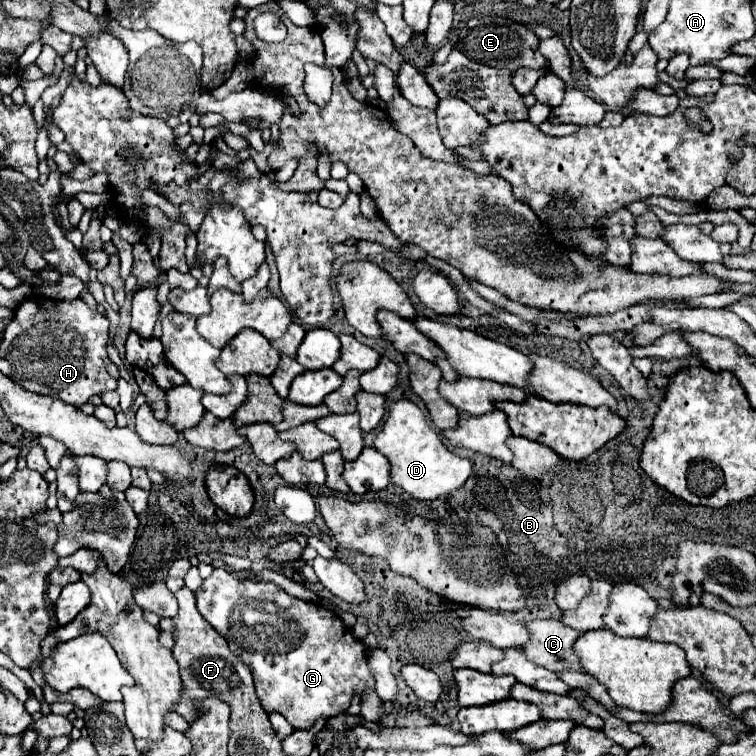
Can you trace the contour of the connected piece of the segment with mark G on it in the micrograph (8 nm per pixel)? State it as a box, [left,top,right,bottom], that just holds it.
[196,569,376,729]

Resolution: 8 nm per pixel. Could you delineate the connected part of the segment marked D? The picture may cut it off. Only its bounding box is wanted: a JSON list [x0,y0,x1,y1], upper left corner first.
[374,401,472,499]

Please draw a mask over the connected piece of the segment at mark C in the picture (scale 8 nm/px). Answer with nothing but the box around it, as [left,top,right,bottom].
[524,619,584,673]

